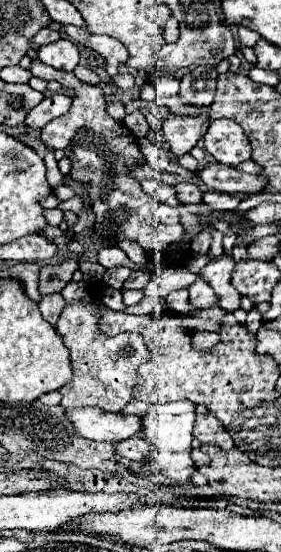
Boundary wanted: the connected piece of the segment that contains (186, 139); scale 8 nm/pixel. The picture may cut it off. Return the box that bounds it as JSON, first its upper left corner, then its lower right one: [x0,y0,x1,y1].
[164,115,208,157]

